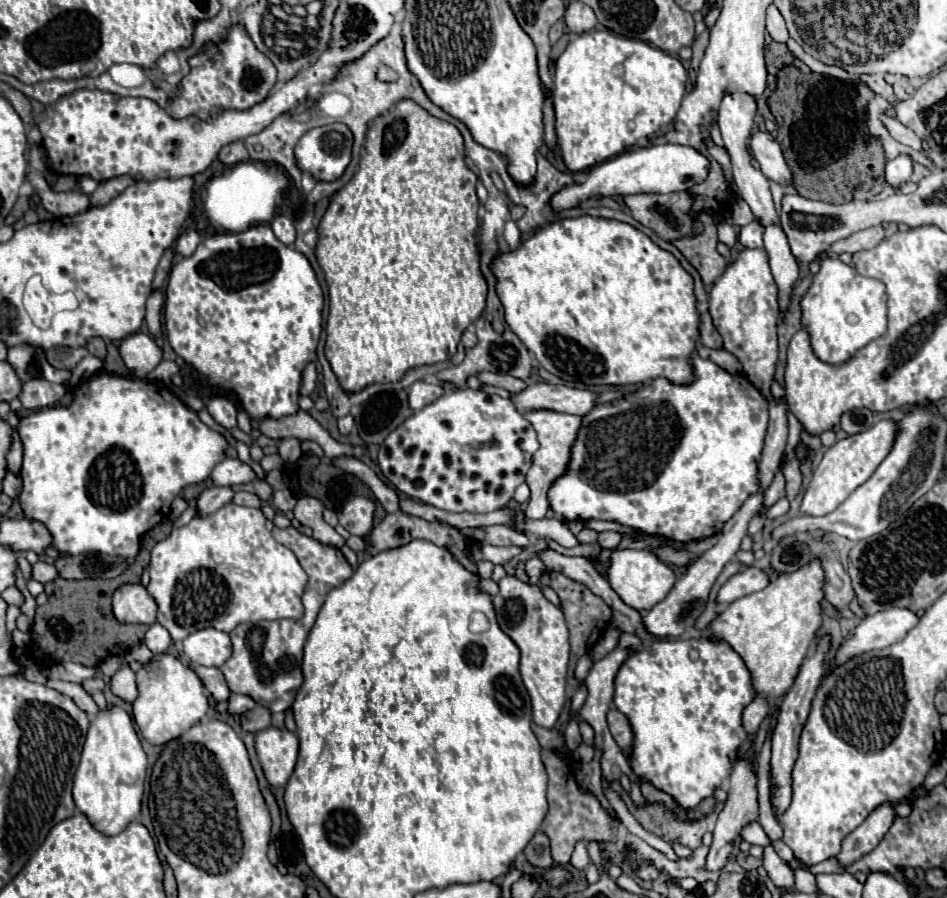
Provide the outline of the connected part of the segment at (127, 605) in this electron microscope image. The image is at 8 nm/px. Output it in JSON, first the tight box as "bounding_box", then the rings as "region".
{"bounding_box":[112,583,156,623],"region":[[[140,583],[122,585],[120,589],[116,589],[112,599],[112,611],[120,623],[156,621],[156,603]]]}

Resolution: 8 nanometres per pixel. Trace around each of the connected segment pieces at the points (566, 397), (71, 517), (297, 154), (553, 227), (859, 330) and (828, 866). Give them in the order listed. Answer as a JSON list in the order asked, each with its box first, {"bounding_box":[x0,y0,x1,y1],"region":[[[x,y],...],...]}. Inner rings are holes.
[{"bounding_box":[510,381,596,415],"region":[[[544,381],[528,385],[526,391],[510,393],[510,401],[514,407],[518,407],[520,413],[550,409],[570,415],[586,415],[592,409],[594,399],[596,395],[590,391],[580,391],[566,385],[550,385]]]},{"bounding_box":[20,373,226,565],"region":[[[98,373],[96,377],[92,377],[90,381],[82,383],[76,387],[74,391],[74,401],[68,407],[52,407],[52,409],[40,409],[34,411],[30,415],[26,415],[24,419],[20,419],[20,437],[24,443],[24,463],[22,463],[22,493],[20,493],[20,507],[24,511],[24,515],[28,519],[38,519],[40,523],[46,523],[46,529],[50,531],[50,535],[54,535],[54,547],[58,551],[60,557],[72,557],[78,553],[88,553],[88,551],[98,551],[104,555],[112,555],[118,557],[122,563],[132,565],[138,557],[140,551],[140,541],[142,535],[148,533],[152,527],[156,527],[160,521],[166,521],[170,515],[170,503],[176,495],[180,495],[182,487],[192,485],[192,483],[200,483],[204,481],[212,467],[216,463],[220,463],[224,459],[224,449],[226,449],[226,439],[208,429],[198,415],[188,409],[176,395],[172,395],[168,389],[148,381],[148,379],[130,379],[130,377],[116,377],[116,375],[108,375],[108,373]]]},{"bounding_box":[294,123,352,183],"region":[[[330,123],[310,129],[294,149],[294,159],[298,169],[302,173],[312,175],[314,181],[324,181],[324,183],[336,181],[344,173],[344,169],[350,163],[350,155],[352,155],[352,133],[344,123]]]},{"bounding_box":[492,217,700,387],"region":[[[576,217],[576,219],[562,219],[550,223],[536,231],[532,237],[524,239],[516,251],[502,251],[502,255],[492,265],[496,279],[498,279],[498,297],[504,305],[506,323],[512,331],[520,337],[520,341],[528,347],[530,353],[536,355],[538,363],[550,371],[552,375],[560,377],[566,383],[584,383],[586,387],[592,385],[638,385],[658,377],[670,379],[670,383],[692,383],[694,381],[694,367],[690,367],[690,359],[696,351],[696,341],[700,339],[700,315],[696,309],[696,295],[694,295],[694,279],[692,275],[680,265],[680,261],[670,253],[660,249],[646,237],[642,231],[634,229],[632,225],[620,221],[608,221],[598,217]]]},{"bounding_box":[800,257,886,365],"region":[[[826,257],[812,285],[800,301],[802,327],[810,335],[814,355],[830,365],[842,365],[852,359],[866,343],[886,335],[886,291],[876,279],[858,275],[852,267],[836,257]]]},{"bounding_box":[810,857,844,875],"region":[[[834,857],[810,867],[810,872],[814,875],[821,873],[842,873],[842,871],[844,871],[844,867],[842,867],[842,865],[838,863],[838,859],[834,859]]]}]

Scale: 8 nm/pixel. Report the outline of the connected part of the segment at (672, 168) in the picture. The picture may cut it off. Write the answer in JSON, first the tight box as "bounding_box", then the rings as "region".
{"bounding_box":[550,145,708,213],"region":[[[652,145],[652,147],[636,147],[618,157],[612,157],[590,169],[584,183],[572,183],[558,189],[550,197],[550,209],[560,213],[562,209],[578,207],[590,197],[620,197],[630,193],[672,193],[672,191],[688,191],[692,185],[704,181],[708,175],[708,159],[704,153],[684,147],[684,145]]]}

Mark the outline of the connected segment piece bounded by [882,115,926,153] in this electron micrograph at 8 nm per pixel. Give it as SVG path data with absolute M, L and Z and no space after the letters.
M884 115L882 121L884 121L884 125L886 125L888 131L890 131L890 135L892 135L896 141L900 141L900 143L904 143L904 145L908 145L908 147L912 147L912 149L916 149L916 151L920 151L920 153L926 153L924 147L922 147L922 139L918 139L918 135L914 135L914 131L910 131L908 127L904 127L898 119Z

